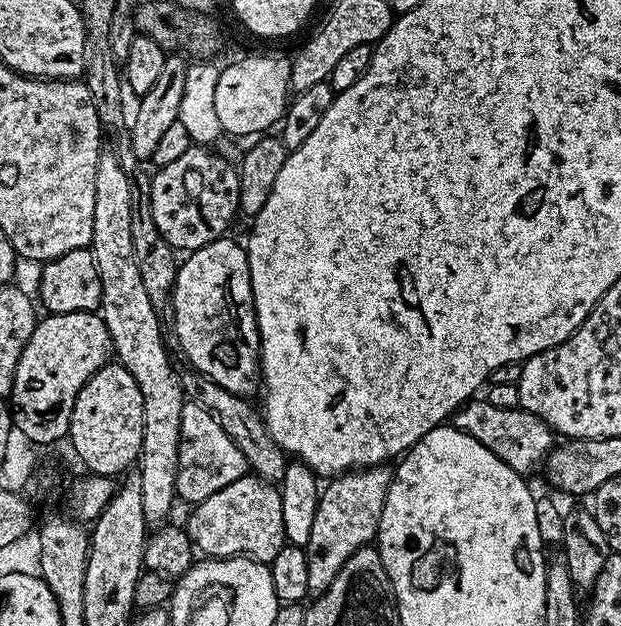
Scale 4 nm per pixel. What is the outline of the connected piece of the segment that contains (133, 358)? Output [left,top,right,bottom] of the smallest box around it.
[90,152,186,529]

